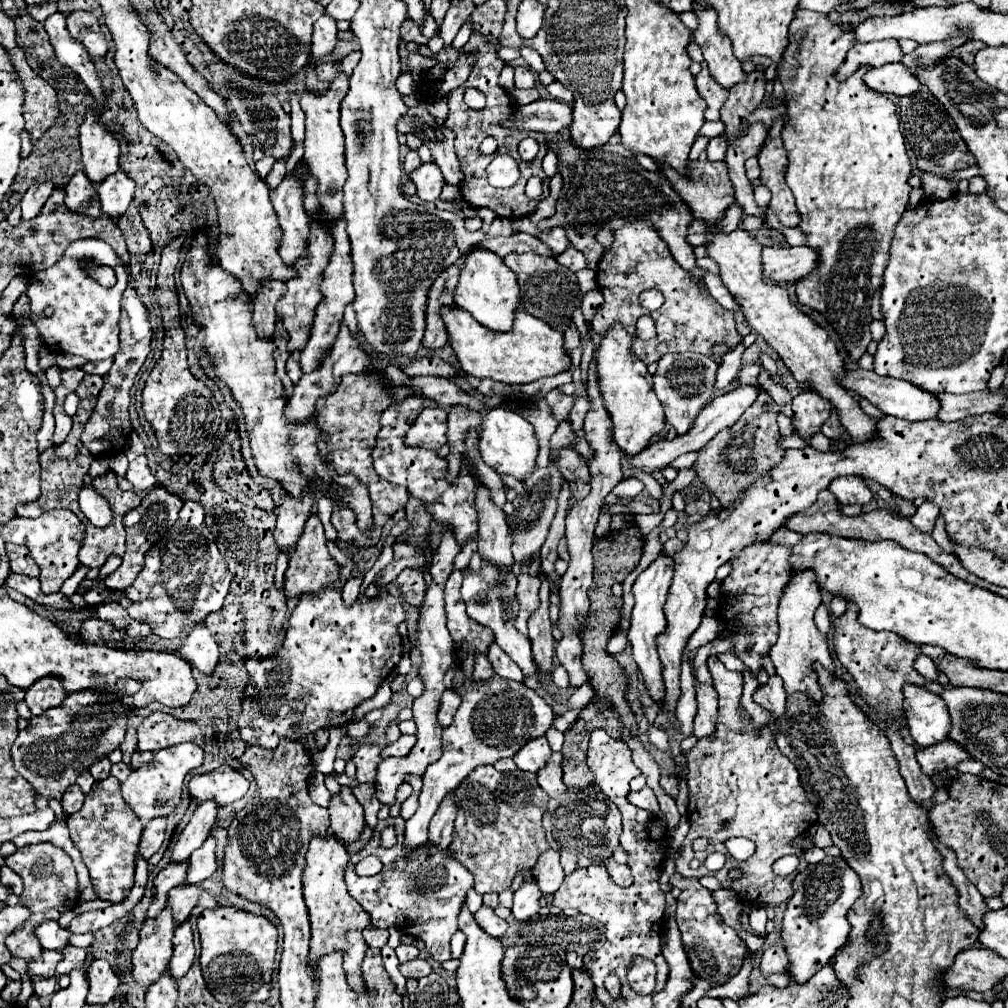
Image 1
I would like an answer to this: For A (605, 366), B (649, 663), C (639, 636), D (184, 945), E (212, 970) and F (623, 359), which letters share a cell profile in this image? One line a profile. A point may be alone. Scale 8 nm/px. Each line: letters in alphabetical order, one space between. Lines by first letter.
A F
B C
D
E

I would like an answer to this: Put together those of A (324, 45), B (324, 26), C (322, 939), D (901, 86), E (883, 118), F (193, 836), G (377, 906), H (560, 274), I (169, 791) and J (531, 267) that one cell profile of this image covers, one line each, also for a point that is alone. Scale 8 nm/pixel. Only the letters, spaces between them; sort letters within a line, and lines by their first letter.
A B
C
D
E
F
G
H J
I

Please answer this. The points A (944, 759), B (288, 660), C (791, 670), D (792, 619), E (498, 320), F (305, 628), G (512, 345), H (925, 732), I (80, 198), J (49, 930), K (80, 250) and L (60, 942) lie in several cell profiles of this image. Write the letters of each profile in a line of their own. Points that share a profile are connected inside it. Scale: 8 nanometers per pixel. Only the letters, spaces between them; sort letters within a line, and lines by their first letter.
A
B F
C D
E
G
H
I
J L
K

